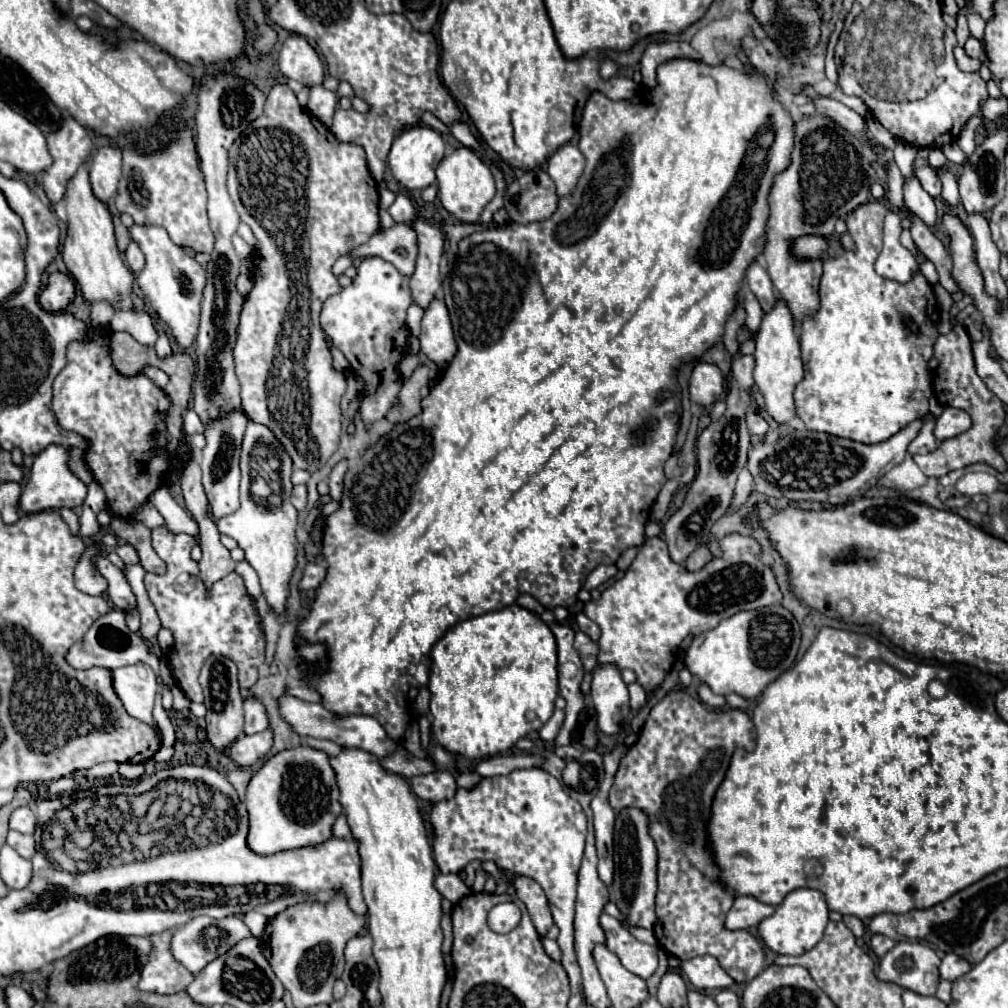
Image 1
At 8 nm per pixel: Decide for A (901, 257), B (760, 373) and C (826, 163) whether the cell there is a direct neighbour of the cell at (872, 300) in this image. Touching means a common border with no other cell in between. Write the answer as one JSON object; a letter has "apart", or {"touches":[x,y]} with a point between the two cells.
{"A":{"touches":[880,252]},"B":{"touches":[803,372]},"C":{"touches":[818,295]}}

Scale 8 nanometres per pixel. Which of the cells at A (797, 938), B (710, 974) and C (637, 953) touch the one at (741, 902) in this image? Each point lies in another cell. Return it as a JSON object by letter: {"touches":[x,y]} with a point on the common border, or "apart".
{"A":{"touches":[767,917]},"B":"apart","C":"apart"}

